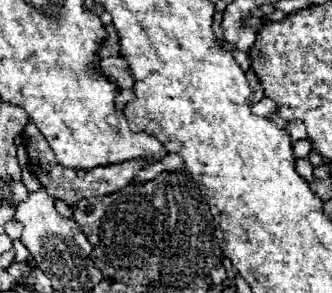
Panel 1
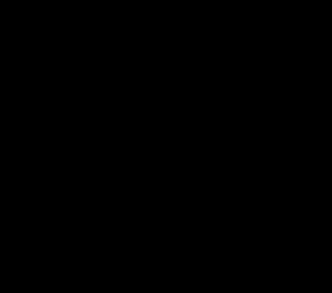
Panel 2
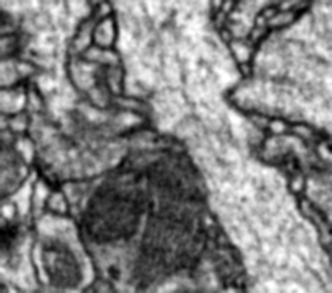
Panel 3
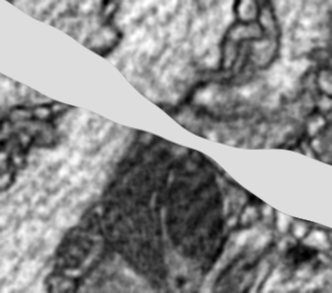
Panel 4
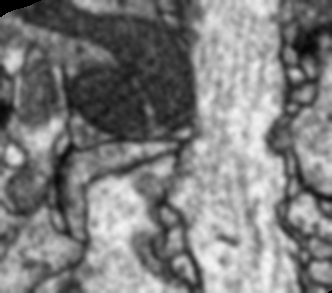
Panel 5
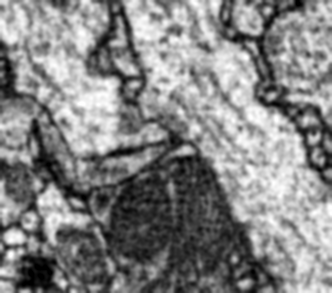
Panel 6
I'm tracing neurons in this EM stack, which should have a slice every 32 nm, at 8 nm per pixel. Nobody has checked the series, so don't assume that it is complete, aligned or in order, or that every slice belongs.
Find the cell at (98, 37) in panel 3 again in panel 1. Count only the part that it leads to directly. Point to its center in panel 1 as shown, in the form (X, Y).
(110, 48)

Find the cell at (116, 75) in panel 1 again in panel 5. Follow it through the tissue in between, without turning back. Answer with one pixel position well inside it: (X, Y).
(173, 246)

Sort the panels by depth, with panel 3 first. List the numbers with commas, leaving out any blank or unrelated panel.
3, 4, 5, 6, 1

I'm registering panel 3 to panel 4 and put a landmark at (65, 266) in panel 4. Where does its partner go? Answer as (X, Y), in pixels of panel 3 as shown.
(233, 286)

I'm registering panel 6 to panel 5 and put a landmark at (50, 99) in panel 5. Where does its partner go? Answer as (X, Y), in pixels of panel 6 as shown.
(92, 249)

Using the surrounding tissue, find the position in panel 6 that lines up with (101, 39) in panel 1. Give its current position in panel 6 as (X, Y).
(111, 30)

